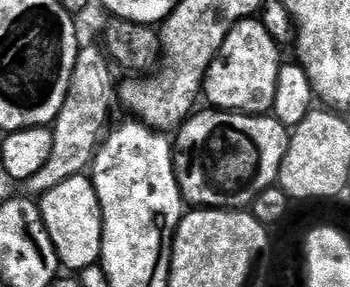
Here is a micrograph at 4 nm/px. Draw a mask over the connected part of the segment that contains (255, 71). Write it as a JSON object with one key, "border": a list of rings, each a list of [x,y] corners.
{"border":[[[259,18],[243,19],[226,37],[216,60],[210,65],[204,91],[213,108],[221,111],[243,111],[246,115],[262,115],[273,110],[278,97],[280,47],[272,31]]]}

